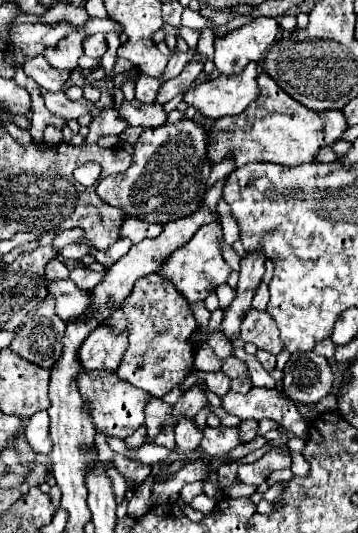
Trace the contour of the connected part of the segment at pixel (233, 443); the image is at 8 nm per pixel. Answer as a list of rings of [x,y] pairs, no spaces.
[[[206,426],[204,428],[204,438],[200,442],[200,446],[204,448],[204,452],[208,456],[216,456],[220,458],[222,454],[238,448],[242,442],[240,442],[240,430],[238,426],[234,428],[212,428],[212,426]]]

